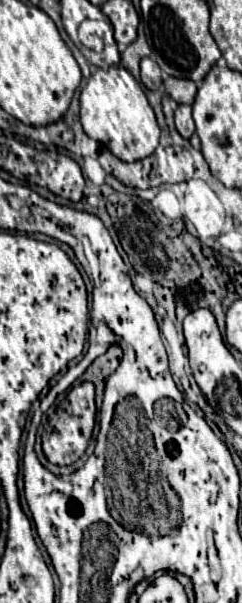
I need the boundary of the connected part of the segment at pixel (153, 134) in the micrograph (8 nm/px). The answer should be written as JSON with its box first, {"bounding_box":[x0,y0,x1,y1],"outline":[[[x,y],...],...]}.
{"bounding_box":[80,66,160,162],"outline":[[[124,66],[92,70],[92,76],[80,92],[80,122],[90,138],[106,144],[112,154],[124,162],[134,162],[150,156],[160,140],[160,128],[154,110],[148,104],[140,82]]]}

